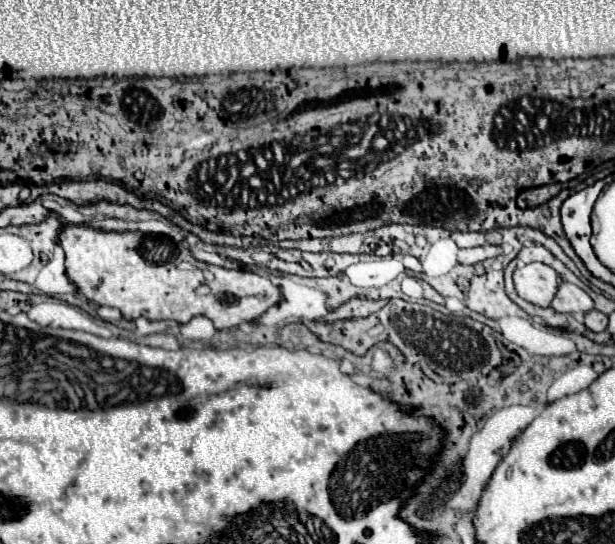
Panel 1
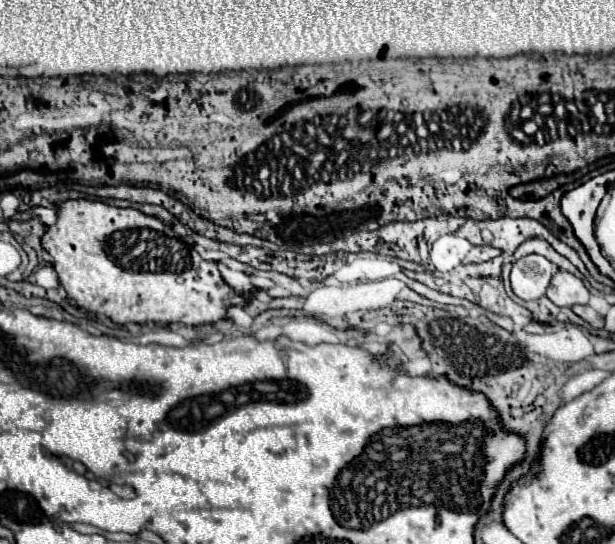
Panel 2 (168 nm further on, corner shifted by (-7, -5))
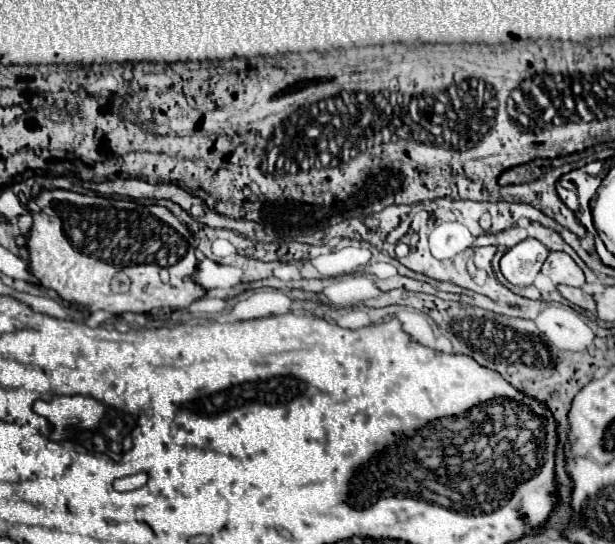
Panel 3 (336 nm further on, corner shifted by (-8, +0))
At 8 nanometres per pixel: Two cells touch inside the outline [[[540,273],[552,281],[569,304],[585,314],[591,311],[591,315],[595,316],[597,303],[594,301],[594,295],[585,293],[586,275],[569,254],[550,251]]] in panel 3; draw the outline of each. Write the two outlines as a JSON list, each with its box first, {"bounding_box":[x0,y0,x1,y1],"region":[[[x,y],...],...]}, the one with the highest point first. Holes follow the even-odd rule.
[{"bounding_box":[540,251,587,288],"region":[[[550,251],[540,273],[552,281],[556,288],[560,285],[587,287],[586,275],[582,269],[569,254],[562,253],[562,251]]]},{"bounding_box":[558,285,597,316],"region":[[[565,285],[558,286],[558,292],[569,304],[572,304],[573,307],[583,311],[585,314],[587,314],[587,311],[591,311],[591,315],[595,316],[597,303],[594,301],[593,293],[587,295],[587,293],[585,293],[586,291],[587,289],[585,288],[569,287]]]}]

